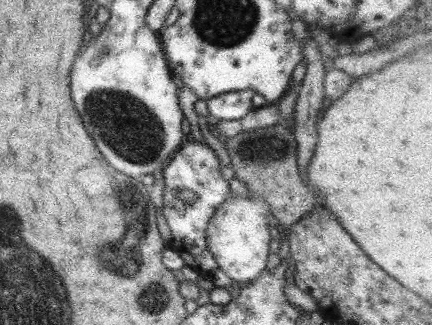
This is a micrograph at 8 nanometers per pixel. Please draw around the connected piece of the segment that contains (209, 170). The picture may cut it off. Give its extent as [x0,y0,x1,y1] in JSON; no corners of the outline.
[162,141,230,276]

